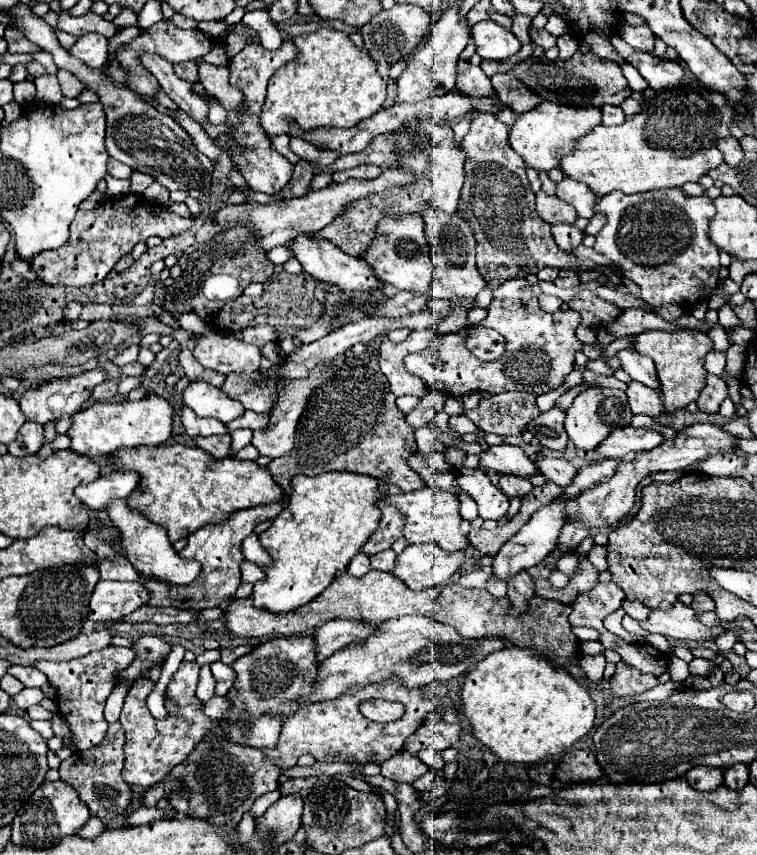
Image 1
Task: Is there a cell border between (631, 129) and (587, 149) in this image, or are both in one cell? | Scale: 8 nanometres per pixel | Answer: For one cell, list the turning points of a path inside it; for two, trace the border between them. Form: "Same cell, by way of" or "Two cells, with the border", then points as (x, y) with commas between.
Same cell, by way of (587, 148)

